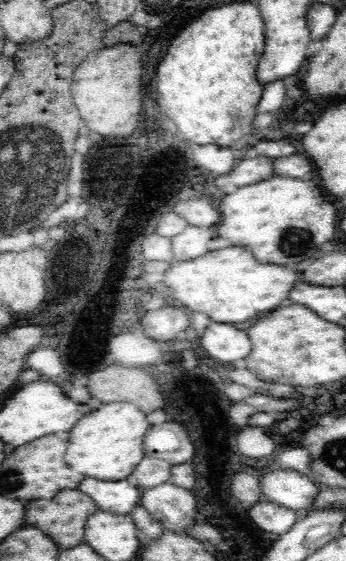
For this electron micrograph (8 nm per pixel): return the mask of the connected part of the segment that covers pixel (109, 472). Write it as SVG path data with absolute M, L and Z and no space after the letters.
M131 403L105 404L89 413L71 431L69 447L65 451L65 461L71 469L103 481L121 481L127 478L133 469L145 457L143 437L151 423L147 415L141 413L137 405Z

